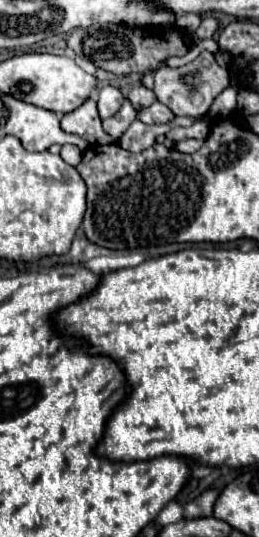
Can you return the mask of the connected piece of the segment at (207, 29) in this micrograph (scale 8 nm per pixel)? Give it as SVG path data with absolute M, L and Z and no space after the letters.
M206 17L202 19L195 33L200 39L212 38L217 32L218 27L219 23L214 17Z

